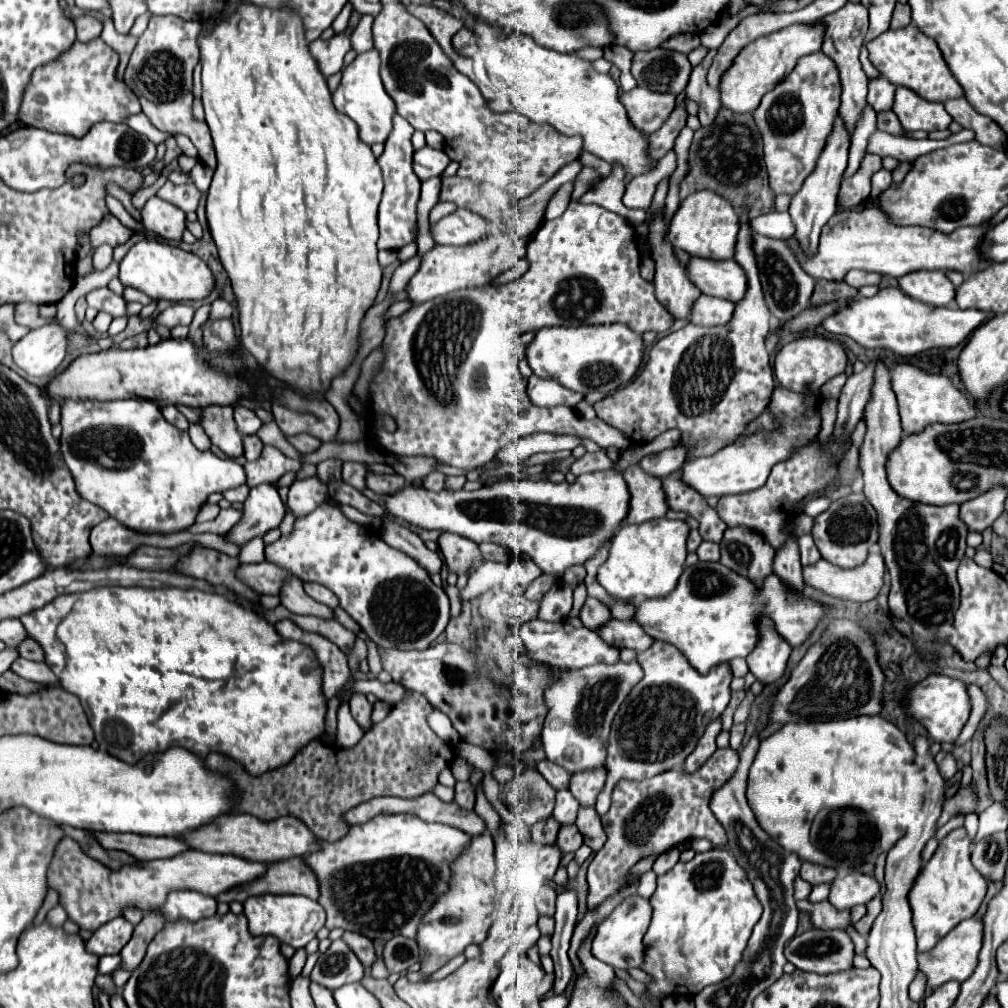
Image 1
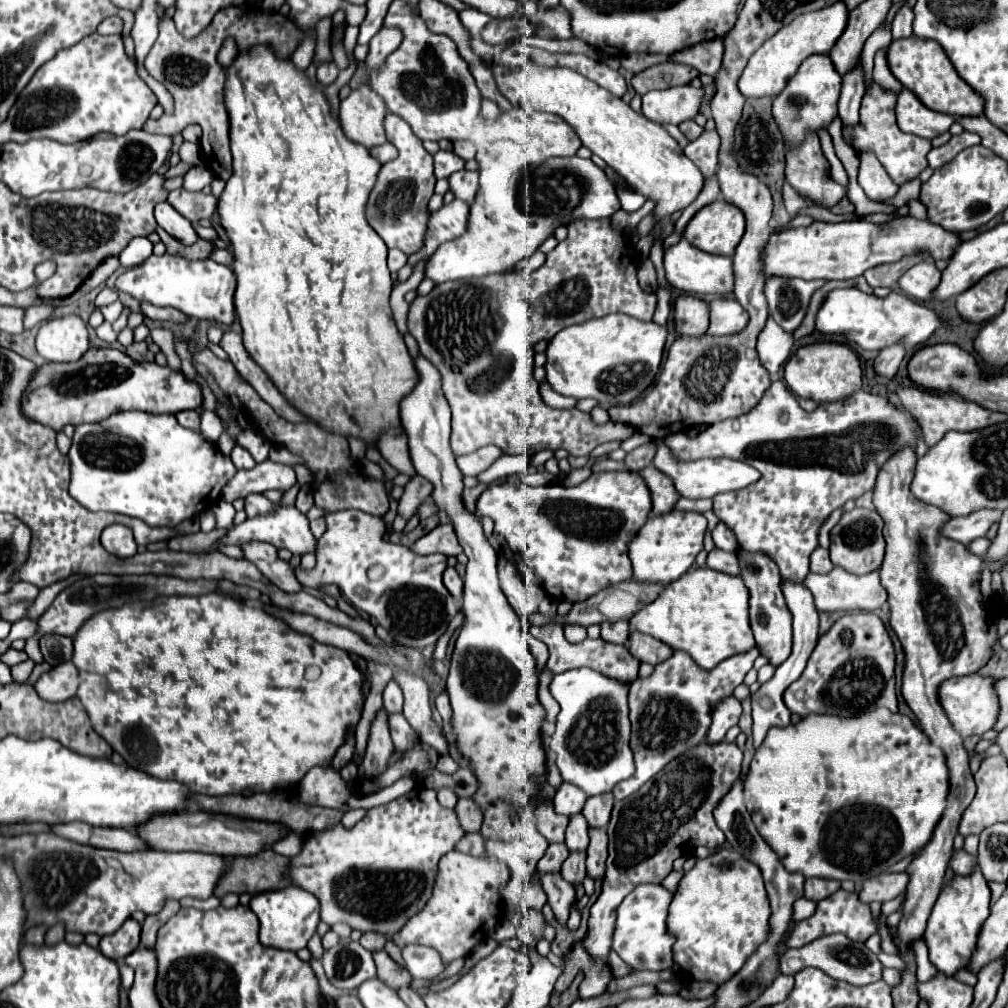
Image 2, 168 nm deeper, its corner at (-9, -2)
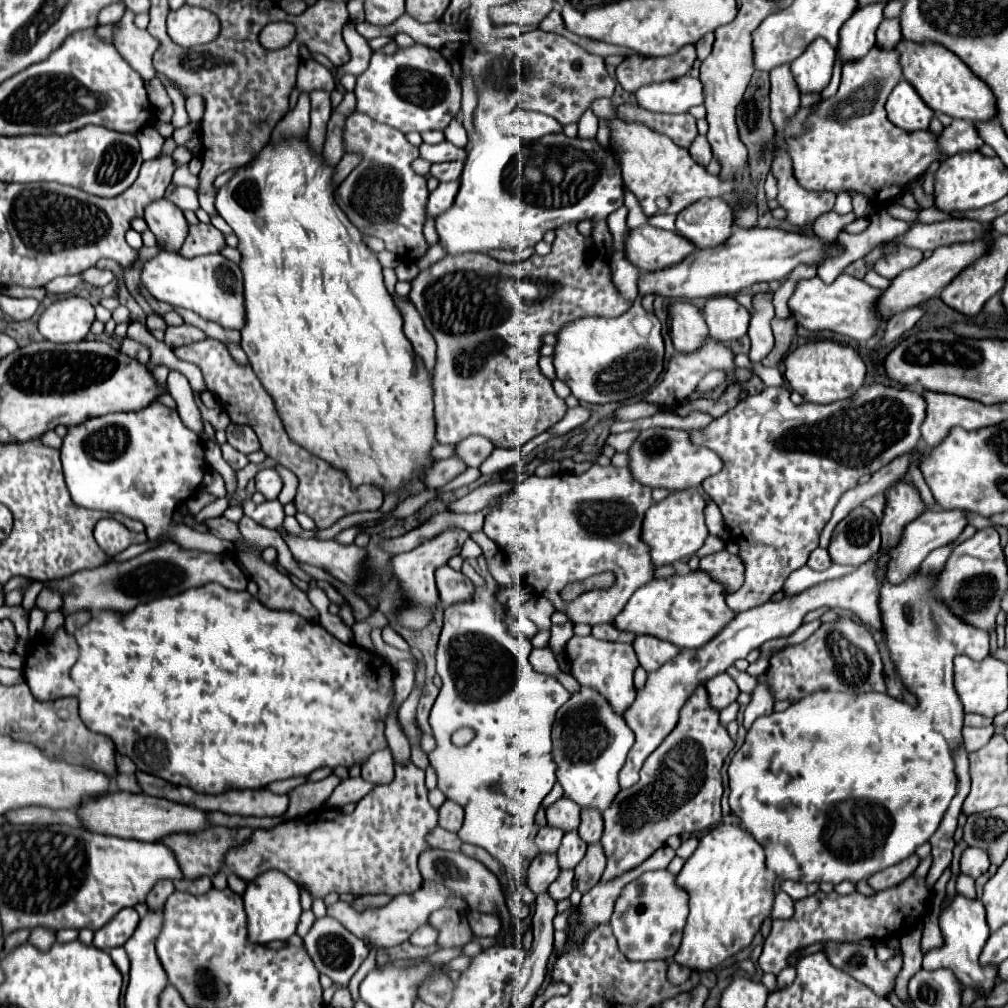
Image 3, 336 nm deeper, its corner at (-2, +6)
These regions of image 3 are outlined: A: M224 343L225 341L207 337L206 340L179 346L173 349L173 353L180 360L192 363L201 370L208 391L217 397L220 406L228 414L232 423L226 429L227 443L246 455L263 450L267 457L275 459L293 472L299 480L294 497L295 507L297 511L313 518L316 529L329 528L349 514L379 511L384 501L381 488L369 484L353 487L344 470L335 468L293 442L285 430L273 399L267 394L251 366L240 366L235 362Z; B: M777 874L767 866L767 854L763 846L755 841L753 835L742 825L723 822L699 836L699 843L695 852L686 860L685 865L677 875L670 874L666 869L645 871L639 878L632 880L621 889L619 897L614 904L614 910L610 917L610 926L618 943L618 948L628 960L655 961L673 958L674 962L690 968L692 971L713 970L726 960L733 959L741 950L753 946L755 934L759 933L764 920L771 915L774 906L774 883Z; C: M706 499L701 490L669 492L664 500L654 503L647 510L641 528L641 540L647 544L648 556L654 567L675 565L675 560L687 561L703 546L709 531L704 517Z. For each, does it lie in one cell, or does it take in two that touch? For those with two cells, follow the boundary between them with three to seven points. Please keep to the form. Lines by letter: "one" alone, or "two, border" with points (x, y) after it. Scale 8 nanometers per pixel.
A: two, border (232, 423), (248, 425), (256, 434), (260, 449)
B: two, border (676, 875), (674, 882), (686, 894), (688, 913), (680, 943), (672, 957)
C: one

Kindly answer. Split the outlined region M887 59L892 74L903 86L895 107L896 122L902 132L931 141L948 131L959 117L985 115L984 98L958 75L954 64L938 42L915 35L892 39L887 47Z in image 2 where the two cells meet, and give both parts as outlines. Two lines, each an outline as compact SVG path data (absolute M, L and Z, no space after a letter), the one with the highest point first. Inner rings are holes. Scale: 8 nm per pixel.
M910 36L899 40L892 39L887 47L887 59L892 74L903 88L908 88L930 110L959 117L978 117L985 115L985 102L981 94L964 81L955 70L946 51L934 40Z
M903 88L898 93L895 113L896 122L902 132L930 141L948 131L956 121L950 114L942 114L927 108L908 88Z

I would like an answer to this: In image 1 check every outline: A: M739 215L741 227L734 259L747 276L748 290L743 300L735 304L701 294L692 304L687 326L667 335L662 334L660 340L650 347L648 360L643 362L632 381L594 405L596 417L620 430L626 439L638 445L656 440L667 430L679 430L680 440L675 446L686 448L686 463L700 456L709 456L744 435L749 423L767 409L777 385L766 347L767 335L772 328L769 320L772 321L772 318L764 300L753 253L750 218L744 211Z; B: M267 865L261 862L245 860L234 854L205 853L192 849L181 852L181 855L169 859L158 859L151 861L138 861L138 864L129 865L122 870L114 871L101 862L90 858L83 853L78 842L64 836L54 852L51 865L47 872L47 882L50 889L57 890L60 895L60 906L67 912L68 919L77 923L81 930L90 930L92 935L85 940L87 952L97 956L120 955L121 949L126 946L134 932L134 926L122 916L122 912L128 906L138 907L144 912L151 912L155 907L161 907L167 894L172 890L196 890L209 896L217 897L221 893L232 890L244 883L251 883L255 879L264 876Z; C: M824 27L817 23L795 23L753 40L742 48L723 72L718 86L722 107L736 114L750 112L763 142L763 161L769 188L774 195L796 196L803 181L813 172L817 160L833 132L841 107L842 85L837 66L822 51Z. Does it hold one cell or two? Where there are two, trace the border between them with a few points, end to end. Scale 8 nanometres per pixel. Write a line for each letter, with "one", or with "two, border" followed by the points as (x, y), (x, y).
A: two, border (735, 304), (732, 315), (726, 323), (702, 327), (691, 321), (689, 322)
B: two, border (121, 915), (109, 919), (92, 932)
C: two, border (821, 51), (817, 50), (803, 56), (783, 79), (760, 100), (758, 106), (751, 112)

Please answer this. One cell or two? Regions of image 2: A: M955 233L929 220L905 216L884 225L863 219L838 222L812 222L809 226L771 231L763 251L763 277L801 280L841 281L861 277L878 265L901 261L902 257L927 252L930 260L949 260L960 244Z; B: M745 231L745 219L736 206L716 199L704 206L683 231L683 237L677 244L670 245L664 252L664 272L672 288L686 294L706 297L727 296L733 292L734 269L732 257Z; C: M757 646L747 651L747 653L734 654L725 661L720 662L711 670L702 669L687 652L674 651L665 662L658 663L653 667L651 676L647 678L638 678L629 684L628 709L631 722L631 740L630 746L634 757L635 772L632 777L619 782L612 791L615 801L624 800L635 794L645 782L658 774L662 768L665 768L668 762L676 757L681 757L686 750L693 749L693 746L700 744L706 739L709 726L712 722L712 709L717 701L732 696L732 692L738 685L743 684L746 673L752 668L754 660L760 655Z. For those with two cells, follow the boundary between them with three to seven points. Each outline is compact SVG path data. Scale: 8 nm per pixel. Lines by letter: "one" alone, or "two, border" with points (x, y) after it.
A: one
B: two, border (682, 237), (706, 252), (731, 257)
C: one

